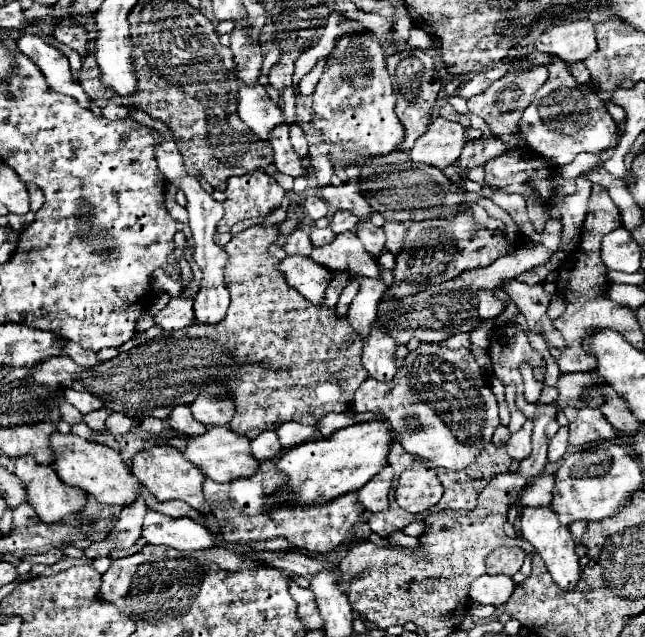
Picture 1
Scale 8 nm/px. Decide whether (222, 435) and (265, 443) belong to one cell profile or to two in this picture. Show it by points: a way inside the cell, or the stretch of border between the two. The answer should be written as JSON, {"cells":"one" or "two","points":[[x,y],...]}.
{"cells":"two","points":[[251,440],[250,448],[252,454],[254,455],[254,458],[257,458],[261,463]]}

